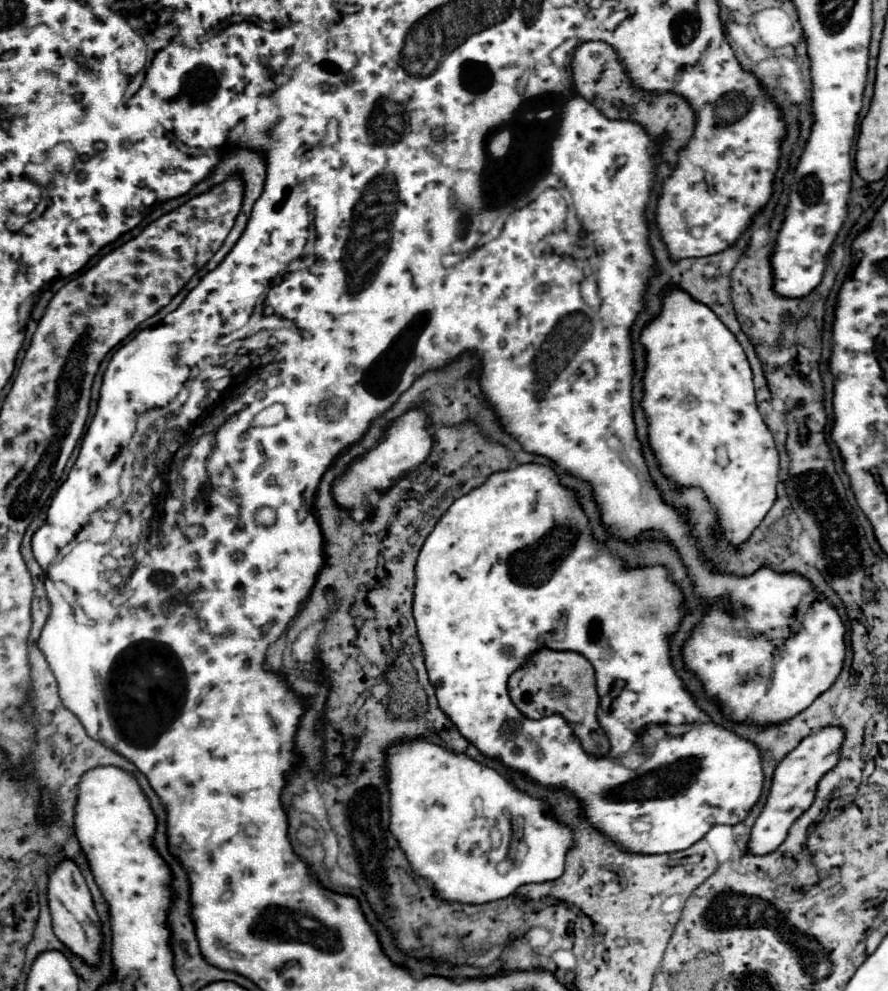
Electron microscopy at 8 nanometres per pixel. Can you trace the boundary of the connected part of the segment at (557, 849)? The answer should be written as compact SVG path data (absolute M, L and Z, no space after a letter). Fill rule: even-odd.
M423 739L389 747L385 767L389 779L387 783L390 792L391 833L395 833L395 839L399 841L399 847L407 853L411 865L415 865L415 873L433 881L435 891L441 897L447 897L447 901L487 903L511 895L517 887L525 883L553 881L563 873L565 853L571 847L571 831L545 815L543 801L531 799L529 795L517 791L497 771L479 765L467 755L447 751ZM513 801L517 807L517 815L525 817L527 853L521 863L517 863L511 855L513 833L507 809L513 807Z

